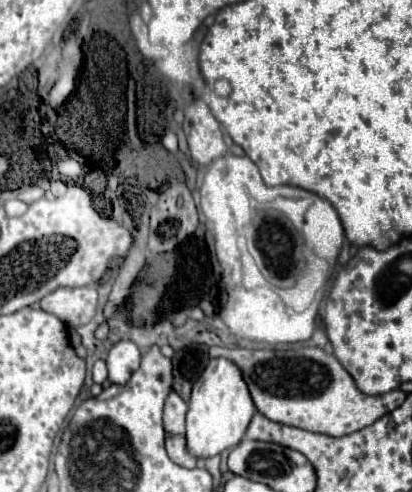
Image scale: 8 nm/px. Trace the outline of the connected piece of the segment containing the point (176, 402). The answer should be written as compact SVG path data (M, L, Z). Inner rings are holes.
M170 393L164 407L164 429L170 435L186 433L186 411L188 405L180 399L178 393Z

